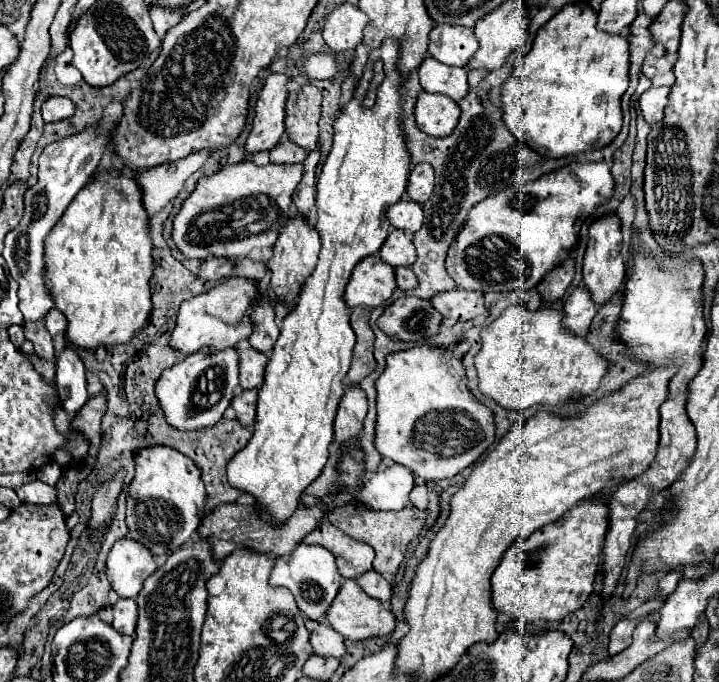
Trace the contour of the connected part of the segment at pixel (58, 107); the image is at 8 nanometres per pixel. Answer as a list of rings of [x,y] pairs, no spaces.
[[[48,97],[42,105],[42,117],[44,123],[56,123],[60,119],[68,119],[72,115],[74,107],[68,97]]]

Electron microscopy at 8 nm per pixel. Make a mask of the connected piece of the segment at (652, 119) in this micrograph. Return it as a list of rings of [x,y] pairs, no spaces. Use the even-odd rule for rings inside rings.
[[[660,85],[660,87],[650,87],[648,91],[644,91],[638,99],[640,109],[644,119],[652,125],[658,123],[662,119],[666,101],[668,101],[668,93],[670,93],[670,85]]]

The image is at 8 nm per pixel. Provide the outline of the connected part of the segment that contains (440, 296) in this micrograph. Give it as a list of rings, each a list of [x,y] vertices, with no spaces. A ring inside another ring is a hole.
[[[466,289],[442,291],[436,293],[430,299],[430,303],[444,319],[452,319],[452,321],[470,321],[488,315],[480,291],[466,291]]]

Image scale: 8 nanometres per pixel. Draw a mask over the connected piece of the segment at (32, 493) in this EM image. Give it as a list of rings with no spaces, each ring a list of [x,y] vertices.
[[[30,481],[22,487],[16,489],[18,497],[22,501],[30,501],[30,503],[42,503],[42,505],[50,505],[52,501],[56,501],[56,487],[50,487],[42,481]]]

